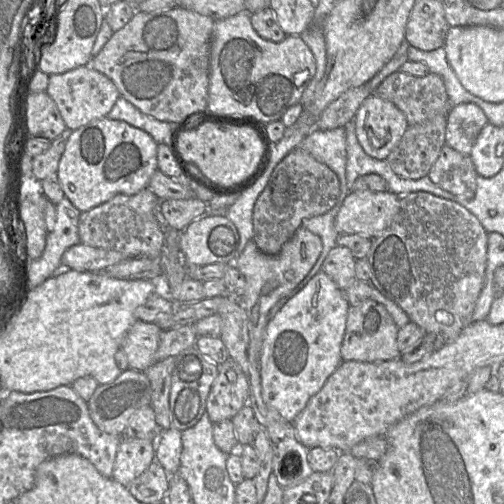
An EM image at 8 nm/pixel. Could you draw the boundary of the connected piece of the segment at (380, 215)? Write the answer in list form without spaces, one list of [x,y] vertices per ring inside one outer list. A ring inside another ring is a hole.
[[[350,191],[335,219],[340,234],[359,234],[373,239],[390,224],[400,196],[390,191]]]

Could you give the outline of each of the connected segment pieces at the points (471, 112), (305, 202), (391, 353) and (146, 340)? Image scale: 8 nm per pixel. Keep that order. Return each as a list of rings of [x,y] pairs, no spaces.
[[[476,104],[453,106],[447,116],[445,144],[461,154],[469,155],[478,134],[487,123],[485,113]]]
[[[296,147],[275,166],[254,204],[253,240],[258,249],[268,255],[278,254],[304,220],[331,210],[338,202],[339,195],[337,175],[307,150]]]
[[[370,298],[356,306],[350,306],[346,329],[341,344],[342,361],[379,362],[398,358],[397,347],[399,328],[385,307]]]
[[[142,320],[133,323],[122,343],[129,369],[143,372],[156,362],[155,353],[162,331],[154,323]]]

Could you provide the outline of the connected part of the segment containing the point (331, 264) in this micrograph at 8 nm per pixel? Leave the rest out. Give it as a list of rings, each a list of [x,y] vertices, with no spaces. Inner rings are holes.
[[[335,246],[326,256],[321,271],[327,274],[342,290],[346,289],[355,278],[357,259],[344,246]]]

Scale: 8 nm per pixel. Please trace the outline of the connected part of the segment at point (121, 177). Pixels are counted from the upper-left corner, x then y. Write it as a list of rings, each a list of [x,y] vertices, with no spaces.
[[[103,117],[73,131],[59,161],[57,175],[64,195],[80,211],[88,211],[117,194],[132,195],[147,188],[152,174],[158,169],[157,143],[145,131],[130,124]]]

